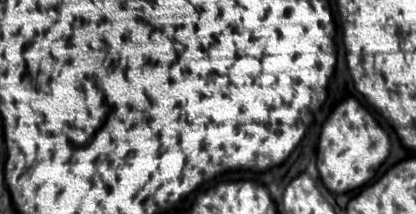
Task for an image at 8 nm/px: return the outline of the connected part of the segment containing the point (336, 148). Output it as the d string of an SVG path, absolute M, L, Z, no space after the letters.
M346 97L340 105L336 105L332 115L324 123L320 135L320 161L318 161L320 175L330 191L344 193L364 185L372 177L372 171L380 163L384 163L388 155L390 155L388 133L360 105L356 97Z

